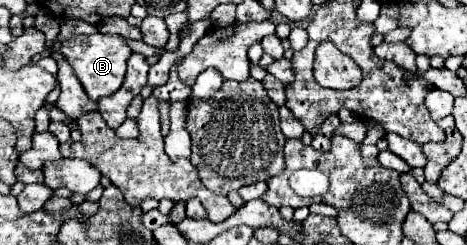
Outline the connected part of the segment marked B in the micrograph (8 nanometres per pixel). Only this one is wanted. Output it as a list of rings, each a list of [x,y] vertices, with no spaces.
[[[97,32],[97,34],[91,34],[91,36],[75,36],[75,38],[65,40],[61,44],[61,54],[71,64],[73,72],[79,78],[81,86],[85,88],[87,96],[93,102],[97,102],[99,98],[111,96],[121,88],[125,68],[127,68],[127,58],[131,56],[131,48],[125,44],[123,36]]]

